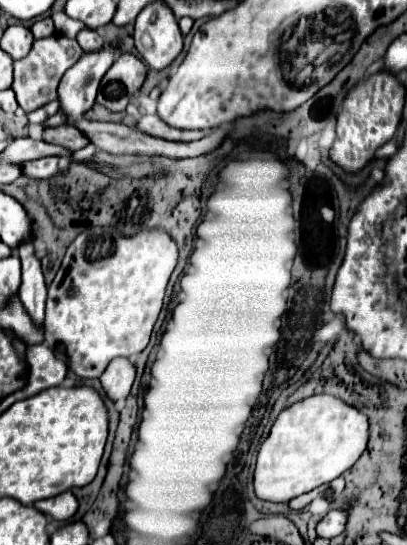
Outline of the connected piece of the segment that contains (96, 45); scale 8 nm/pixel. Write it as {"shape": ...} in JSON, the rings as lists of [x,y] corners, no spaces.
{"shape":[[[88,27],[82,29],[82,31],[78,33],[76,41],[80,43],[80,47],[82,47],[84,51],[90,51],[90,49],[102,49],[102,45],[104,45],[104,39],[100,37],[100,33],[94,31],[94,29],[88,29]]]}

